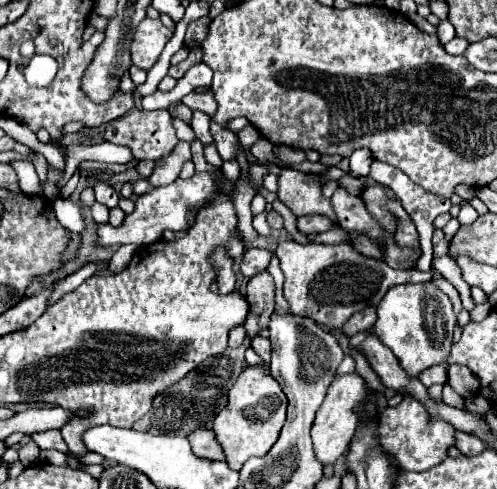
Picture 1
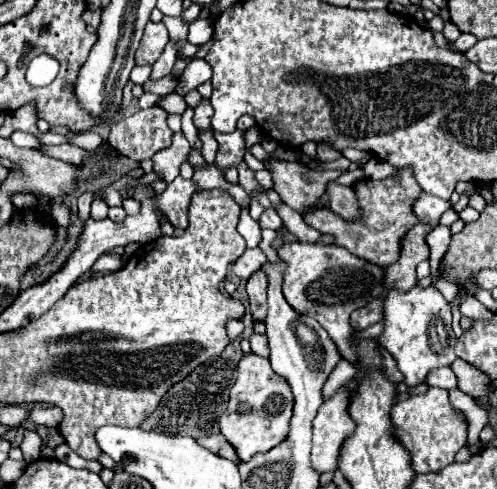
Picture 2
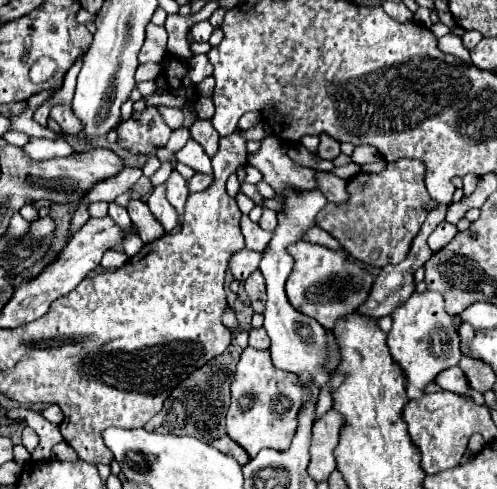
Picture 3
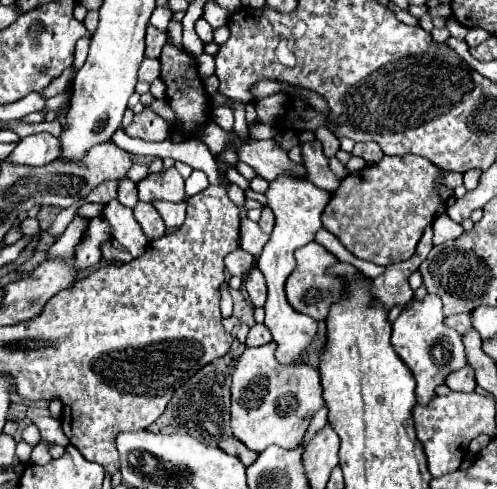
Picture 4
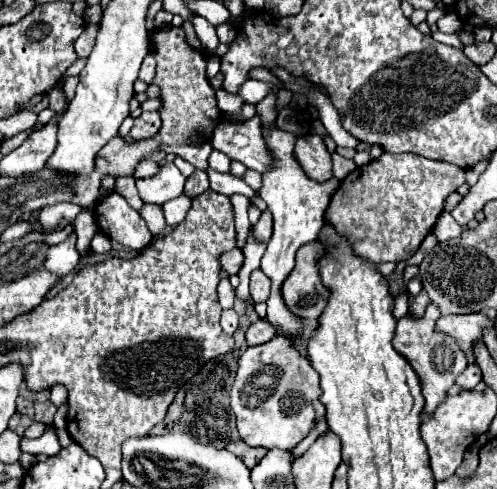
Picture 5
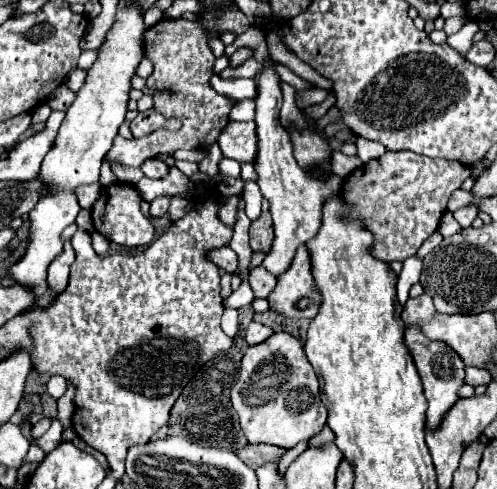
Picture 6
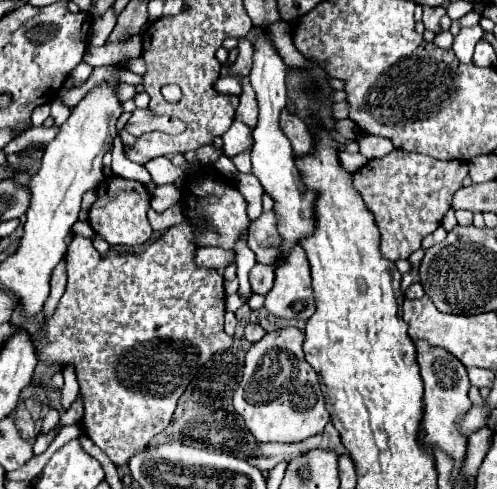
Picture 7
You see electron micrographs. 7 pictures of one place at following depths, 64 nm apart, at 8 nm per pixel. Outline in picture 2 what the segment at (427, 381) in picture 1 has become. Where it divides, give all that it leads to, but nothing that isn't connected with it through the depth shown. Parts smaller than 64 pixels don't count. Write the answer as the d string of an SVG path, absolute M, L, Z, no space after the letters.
M434 368L428 376L426 376L426 380L424 380L428 386L440 386L440 388L446 388L446 390L450 390L450 388L456 388L456 376L454 376L454 372L452 372L452 368Z

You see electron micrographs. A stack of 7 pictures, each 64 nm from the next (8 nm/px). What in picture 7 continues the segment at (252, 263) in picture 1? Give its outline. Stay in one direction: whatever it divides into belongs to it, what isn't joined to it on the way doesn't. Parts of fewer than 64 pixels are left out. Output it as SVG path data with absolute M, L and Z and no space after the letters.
M204 246L196 250L196 264L214 268L214 270L224 270L230 266L234 260L234 254L230 250L224 250L220 246Z

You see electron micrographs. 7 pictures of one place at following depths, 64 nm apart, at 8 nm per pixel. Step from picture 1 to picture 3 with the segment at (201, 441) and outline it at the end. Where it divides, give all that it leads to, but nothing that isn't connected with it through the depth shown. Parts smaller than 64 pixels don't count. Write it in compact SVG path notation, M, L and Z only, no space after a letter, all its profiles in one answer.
M222 436L222 438L216 438L216 440L212 440L210 442L210 446L214 446L216 450L220 450L222 454L228 454L228 456L232 456L232 458L236 458L238 460L238 464L240 466L244 466L250 458L248 458L248 454L232 440L232 438L228 438L228 436Z

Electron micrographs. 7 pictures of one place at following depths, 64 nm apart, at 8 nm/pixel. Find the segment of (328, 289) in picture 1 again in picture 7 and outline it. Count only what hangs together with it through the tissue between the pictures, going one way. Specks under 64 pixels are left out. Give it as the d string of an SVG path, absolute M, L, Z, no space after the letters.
M302 246L292 248L288 260L276 268L274 288L266 294L266 310L278 318L308 320L314 314L310 266Z

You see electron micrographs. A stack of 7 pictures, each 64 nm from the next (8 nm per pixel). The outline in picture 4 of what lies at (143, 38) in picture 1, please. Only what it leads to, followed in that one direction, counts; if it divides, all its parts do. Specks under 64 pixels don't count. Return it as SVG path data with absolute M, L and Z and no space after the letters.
M148 26L148 30L146 30L146 50L144 50L144 56L146 58L158 58L167 39L168 36L165 31L158 30L154 26Z

